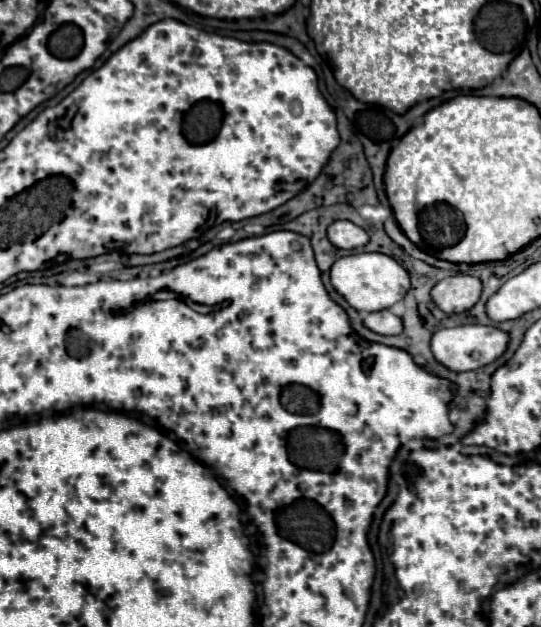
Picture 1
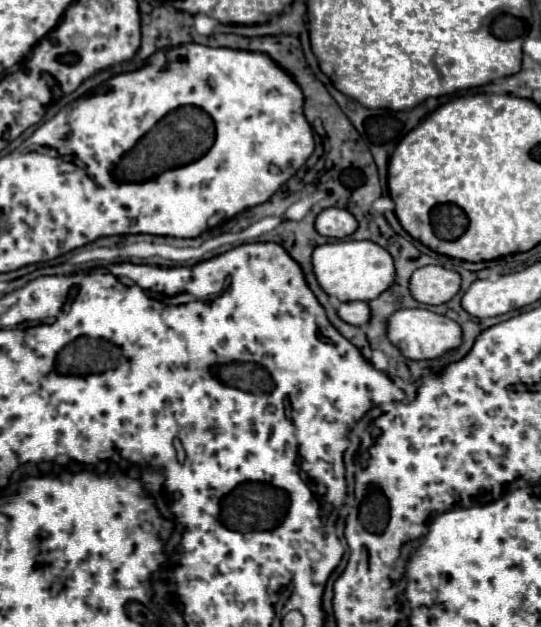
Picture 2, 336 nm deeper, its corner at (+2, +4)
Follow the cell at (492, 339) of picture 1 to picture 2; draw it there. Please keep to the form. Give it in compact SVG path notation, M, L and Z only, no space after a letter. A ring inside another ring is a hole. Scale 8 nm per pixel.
M407 308L407 310L397 310L387 318L387 338L393 346L401 350L405 358L429 360L445 354L447 350L457 348L461 344L461 328L451 318L445 318L431 310Z

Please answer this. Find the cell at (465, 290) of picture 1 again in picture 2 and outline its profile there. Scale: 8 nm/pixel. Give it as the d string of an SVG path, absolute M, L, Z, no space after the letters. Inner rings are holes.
M423 266L411 274L409 290L421 304L445 304L461 286L461 276L443 266Z

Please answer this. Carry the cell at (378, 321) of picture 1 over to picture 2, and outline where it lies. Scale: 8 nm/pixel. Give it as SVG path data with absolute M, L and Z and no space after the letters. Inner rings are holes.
M343 302L337 308L337 314L347 324L363 326L363 324L367 324L367 302Z

